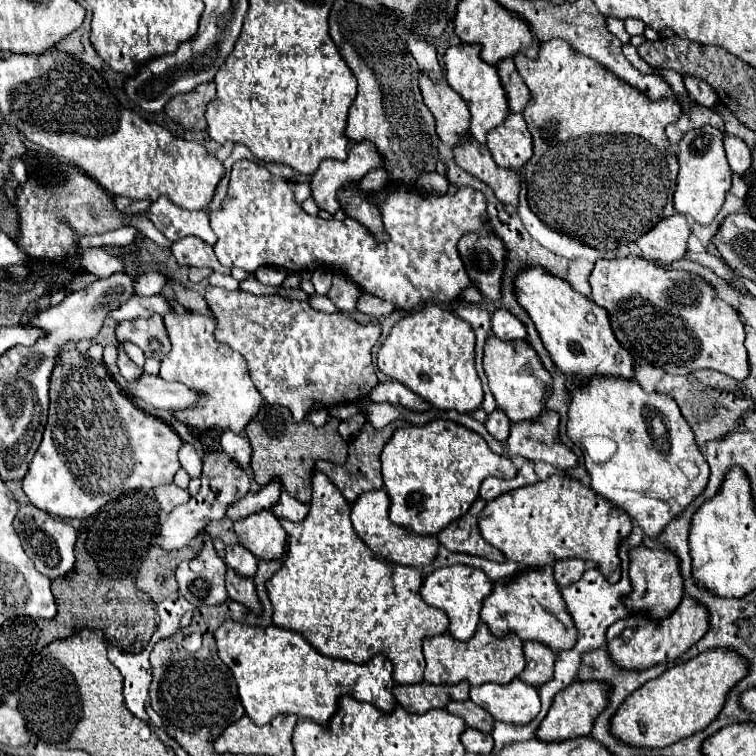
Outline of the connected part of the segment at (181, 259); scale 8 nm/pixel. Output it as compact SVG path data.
M183 237L183 239L179 239L171 245L171 251L173 251L179 265L209 267L209 269L213 269L217 273L223 273L223 275L231 273L227 267L223 267L217 261L213 247L207 245L205 241L201 241L199 237Z

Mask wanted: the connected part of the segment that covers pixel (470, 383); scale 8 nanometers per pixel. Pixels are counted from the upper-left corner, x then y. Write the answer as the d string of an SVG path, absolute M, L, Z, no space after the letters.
M427 305L423 311L401 319L391 329L377 353L377 367L437 409L471 413L483 403L481 381L473 365L473 345L475 335L467 321L455 317L439 305Z

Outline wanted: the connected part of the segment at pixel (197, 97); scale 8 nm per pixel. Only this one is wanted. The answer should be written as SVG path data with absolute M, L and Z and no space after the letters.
M203 83L195 87L191 93L183 93L179 97L173 97L165 105L165 113L181 127L185 129L205 129L205 107L215 97L215 83Z

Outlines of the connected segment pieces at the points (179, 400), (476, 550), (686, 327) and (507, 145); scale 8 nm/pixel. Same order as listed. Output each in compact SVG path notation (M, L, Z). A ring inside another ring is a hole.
M147 373L141 377L139 383L129 385L129 389L123 389L131 399L141 399L147 405L161 407L161 409L173 409L183 411L191 409L199 401L199 393L189 389L181 383L169 383L161 377L149 377Z
M477 499L471 509L459 517L457 521L449 523L439 535L437 539L441 541L443 547L451 549L451 551L459 551L459 553L469 553L469 555L477 555L477 557L485 557L491 561L505 561L503 553L499 553L499 549L495 549L493 545L489 545L477 527L477 515L483 511L483 507L487 505L487 501Z
M627 255L597 261L595 269L591 271L589 283L593 301L599 307L607 309L617 341L631 353L637 365L661 367L671 375L687 375L697 369L713 369L727 377L733 377L735 381L743 381L749 375L749 359L743 345L745 325L739 319L737 311L723 299L719 299L713 285L703 277L689 271L663 269L643 257Z
M511 113L503 125L487 133L487 147L491 149L497 165L507 169L523 169L525 163L533 157L531 135L523 115Z

